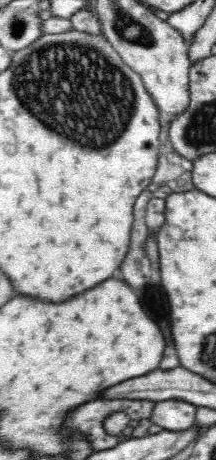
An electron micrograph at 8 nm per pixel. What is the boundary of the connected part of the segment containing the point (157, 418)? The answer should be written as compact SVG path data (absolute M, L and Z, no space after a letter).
M183 400L155 402L150 420L169 431L185 431L195 424L198 406Z

